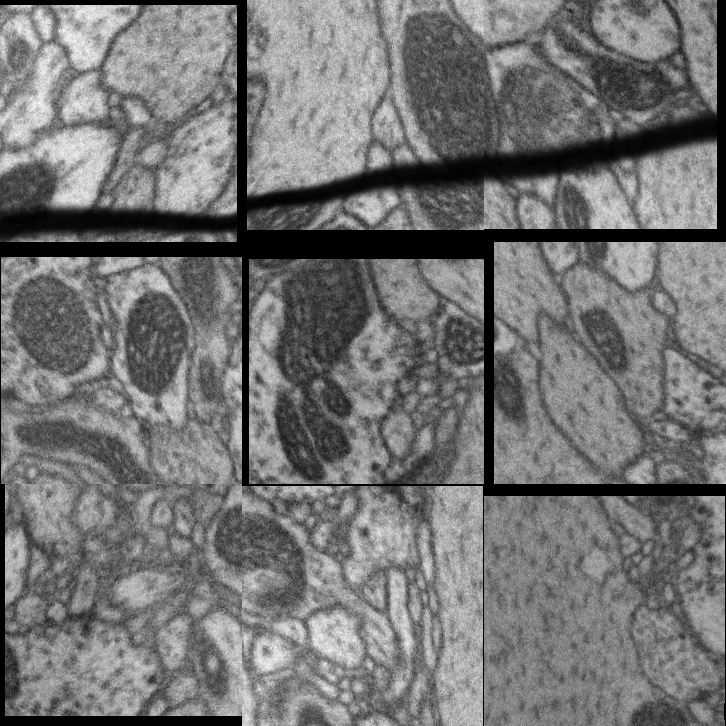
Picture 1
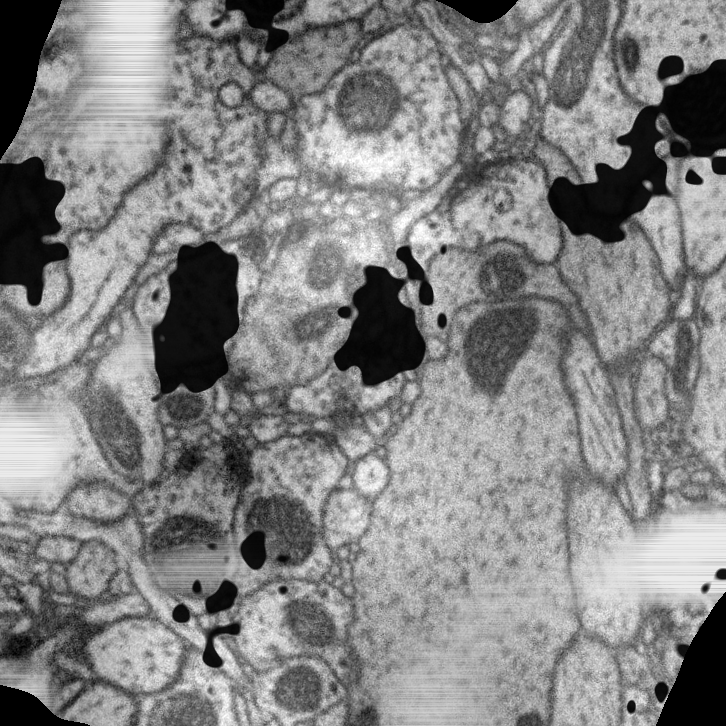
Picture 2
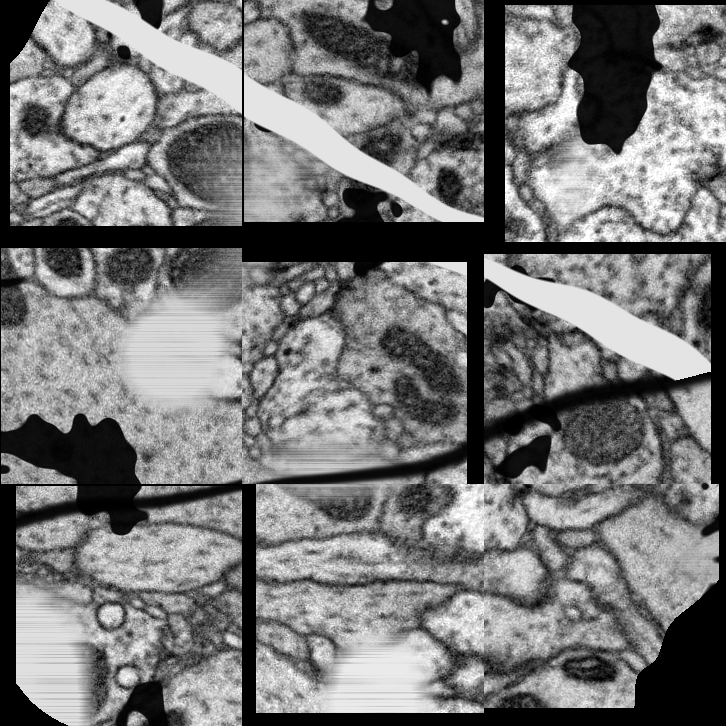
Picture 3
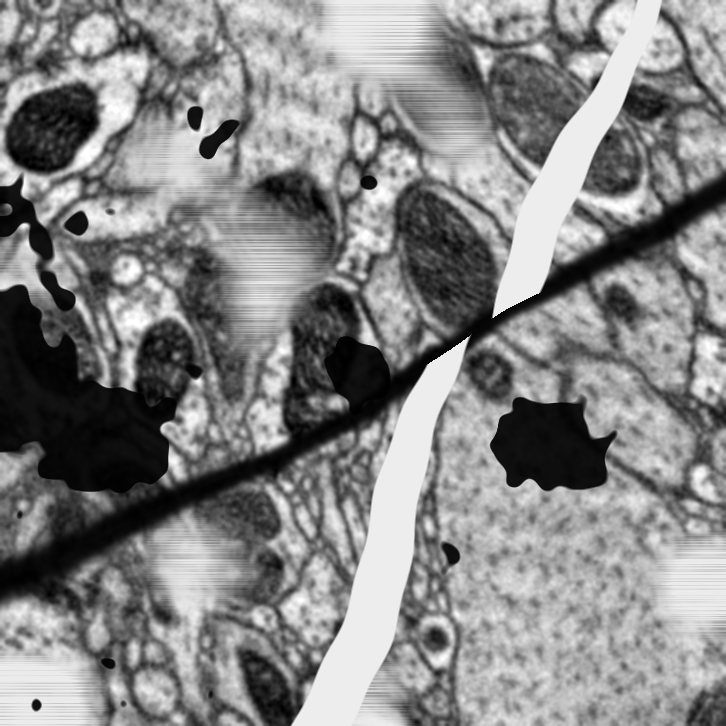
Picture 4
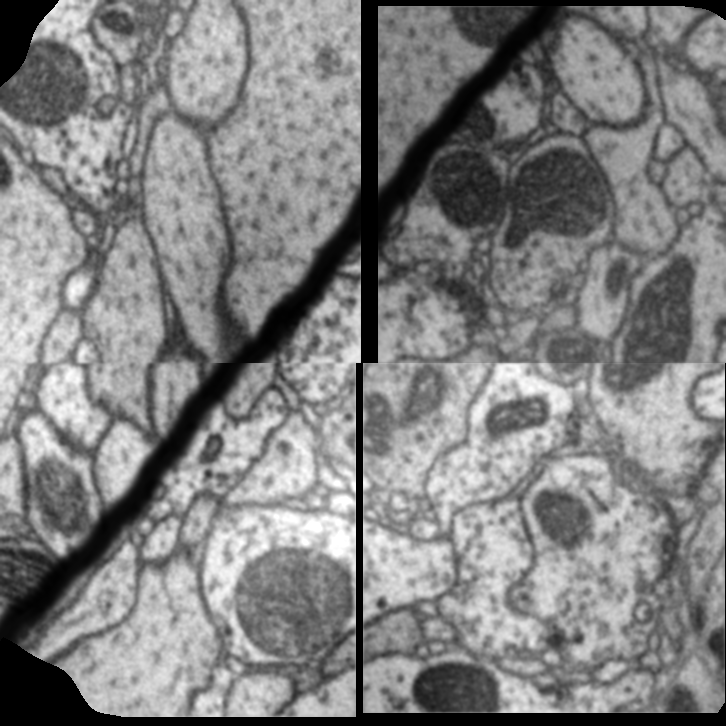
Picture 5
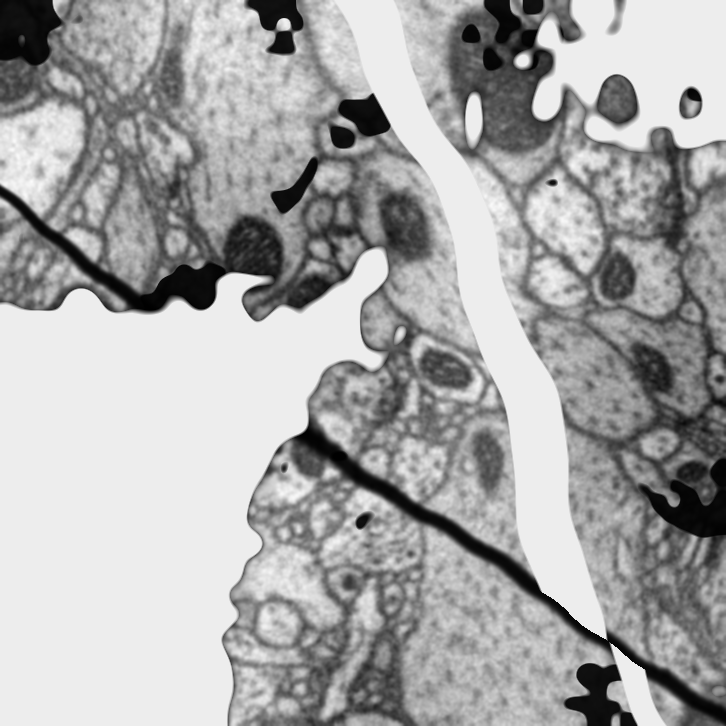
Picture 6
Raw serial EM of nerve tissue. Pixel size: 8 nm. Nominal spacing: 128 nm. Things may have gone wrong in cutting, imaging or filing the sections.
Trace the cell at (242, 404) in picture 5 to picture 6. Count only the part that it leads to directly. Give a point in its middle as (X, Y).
(380, 325)

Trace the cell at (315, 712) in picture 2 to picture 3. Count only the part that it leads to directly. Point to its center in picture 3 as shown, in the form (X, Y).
(64, 266)

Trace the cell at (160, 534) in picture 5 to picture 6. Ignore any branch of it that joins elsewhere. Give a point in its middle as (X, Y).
(334, 180)

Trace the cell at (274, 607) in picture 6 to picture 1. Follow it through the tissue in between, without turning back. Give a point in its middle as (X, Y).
(337, 636)

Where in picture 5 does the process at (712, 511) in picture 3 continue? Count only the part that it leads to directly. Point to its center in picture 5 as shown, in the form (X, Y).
(205, 709)

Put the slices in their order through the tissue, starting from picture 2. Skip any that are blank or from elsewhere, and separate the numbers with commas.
2, 3, 5, 4, 1, 6

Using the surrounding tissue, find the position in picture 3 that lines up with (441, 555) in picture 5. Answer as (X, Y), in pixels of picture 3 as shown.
(564, 334)

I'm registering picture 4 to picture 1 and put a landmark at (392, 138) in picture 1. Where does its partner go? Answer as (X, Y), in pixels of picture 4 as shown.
(373, 128)

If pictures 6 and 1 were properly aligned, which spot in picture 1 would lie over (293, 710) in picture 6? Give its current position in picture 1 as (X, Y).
(342, 720)

